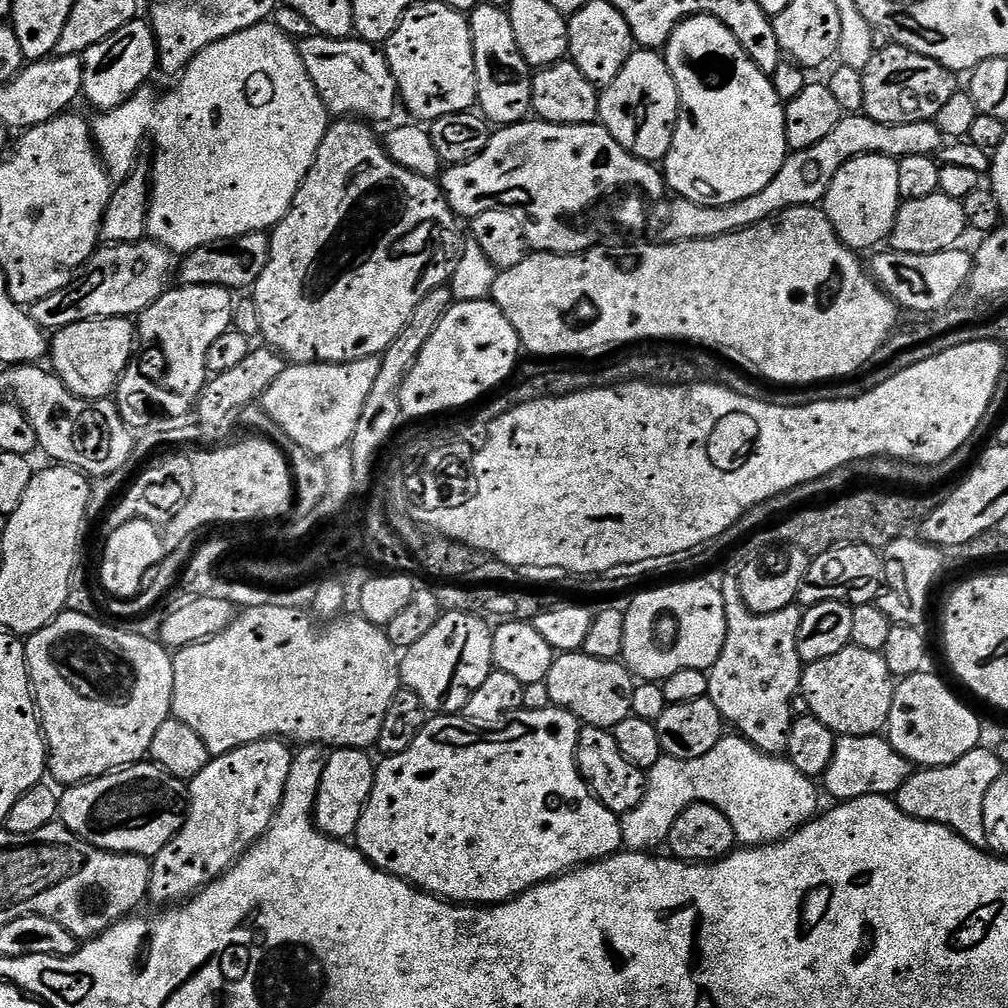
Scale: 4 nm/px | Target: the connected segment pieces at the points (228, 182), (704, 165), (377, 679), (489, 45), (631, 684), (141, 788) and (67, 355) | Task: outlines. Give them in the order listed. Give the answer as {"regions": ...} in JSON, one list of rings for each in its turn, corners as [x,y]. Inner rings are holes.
{"regions":[[[[272,22],[256,24],[253,28],[242,30],[238,34],[230,34],[202,50],[184,67],[178,79],[176,88],[169,90],[165,96],[151,92],[151,87],[145,86],[135,92],[132,98],[117,108],[110,108],[99,113],[95,121],[91,121],[92,135],[97,149],[103,159],[105,167],[117,181],[122,181],[137,167],[136,144],[140,144],[148,135],[156,143],[156,169],[150,172],[150,211],[148,214],[148,236],[165,244],[167,248],[177,254],[193,252],[207,244],[217,244],[223,240],[233,240],[251,232],[268,232],[283,220],[286,213],[292,208],[294,198],[307,178],[312,168],[314,158],[318,154],[318,146],[328,132],[330,113],[324,107],[322,98],[316,89],[316,81],[307,66],[302,62],[297,41],[276,27]]],[[[689,16],[687,20],[683,20],[672,31],[672,36],[663,49],[662,55],[665,62],[668,63],[668,69],[678,86],[678,94],[680,95],[680,117],[676,123],[674,138],[670,142],[670,150],[664,155],[662,161],[662,171],[667,187],[671,191],[673,188],[676,191],[675,195],[679,199],[698,202],[702,206],[726,206],[734,202],[742,202],[742,198],[750,198],[754,194],[758,194],[758,190],[766,190],[766,186],[770,186],[770,182],[776,177],[778,170],[782,170],[785,160],[790,155],[790,149],[786,142],[785,101],[781,100],[778,93],[774,90],[769,73],[763,72],[749,58],[747,50],[740,45],[736,35],[716,16]]],[[[256,604],[253,608],[248,608],[239,613],[236,619],[233,620],[232,625],[228,628],[223,628],[220,633],[216,636],[211,636],[209,640],[204,640],[200,644],[191,644],[189,648],[181,648],[175,653],[172,665],[174,666],[174,694],[172,695],[172,716],[177,720],[186,722],[186,726],[190,726],[190,730],[194,730],[198,734],[198,738],[202,738],[202,742],[206,742],[209,753],[213,757],[225,756],[228,752],[233,752],[236,748],[241,748],[247,744],[253,744],[259,740],[270,740],[273,738],[283,738],[285,741],[293,742],[292,740],[297,740],[297,745],[303,746],[305,744],[319,744],[321,746],[329,746],[333,749],[337,748],[363,748],[365,750],[371,749],[379,741],[380,731],[383,728],[384,716],[388,712],[388,707],[394,702],[394,698],[402,690],[402,681],[400,678],[400,661],[401,657],[398,655],[398,649],[391,636],[388,635],[387,631],[379,624],[371,624],[370,621],[364,619],[363,616],[359,614],[353,614],[349,620],[344,620],[345,618],[336,618],[331,621],[327,626],[329,628],[319,628],[306,613],[300,608],[287,608],[284,604]]],[[[482,2],[468,16],[468,25],[474,42],[479,111],[496,126],[519,124],[532,112],[534,69],[526,62],[522,50],[518,50],[518,38],[514,38],[514,26],[508,17],[508,9]]],[[[582,650],[561,652],[552,661],[546,683],[553,705],[574,713],[581,725],[611,730],[618,726],[618,722],[622,722],[632,715],[632,695],[636,689],[637,681],[620,660],[594,658],[586,655]]],[[[141,762],[65,787],[58,820],[95,848],[151,858],[182,831],[189,811],[189,785],[156,764]]],[[[111,316],[108,320],[74,322],[51,337],[50,368],[75,396],[104,402],[115,393],[137,348],[138,332],[131,319]]]]}

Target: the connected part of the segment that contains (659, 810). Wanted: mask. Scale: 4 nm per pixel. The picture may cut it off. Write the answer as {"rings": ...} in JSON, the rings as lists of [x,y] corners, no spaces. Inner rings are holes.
{"rings":[[[739,734],[725,735],[718,746],[714,746],[710,754],[702,754],[702,758],[679,760],[663,755],[647,773],[647,777],[648,790],[642,802],[638,802],[634,810],[620,816],[624,848],[628,850],[652,850],[659,840],[660,843],[667,841],[678,814],[682,814],[682,810],[692,804],[714,804],[718,810],[722,810],[734,826],[737,841],[744,846],[777,844],[792,832],[798,831],[803,824],[816,819],[821,811],[821,793],[818,788],[816,793],[816,788],[812,785],[815,784],[813,777],[802,774],[802,770],[798,770],[783,755],[772,756],[769,752],[758,751],[749,740]]]}

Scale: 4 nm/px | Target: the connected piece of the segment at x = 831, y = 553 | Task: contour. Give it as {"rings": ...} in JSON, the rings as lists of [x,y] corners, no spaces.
{"rings":[[[842,544],[826,550],[809,563],[804,585],[800,587],[799,603],[811,606],[818,602],[841,600],[843,604],[870,604],[884,587],[884,558],[877,549],[861,544]]]}

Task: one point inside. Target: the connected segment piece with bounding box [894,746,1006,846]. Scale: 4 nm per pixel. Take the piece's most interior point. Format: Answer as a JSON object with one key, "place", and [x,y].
{"place":[954,795]}

